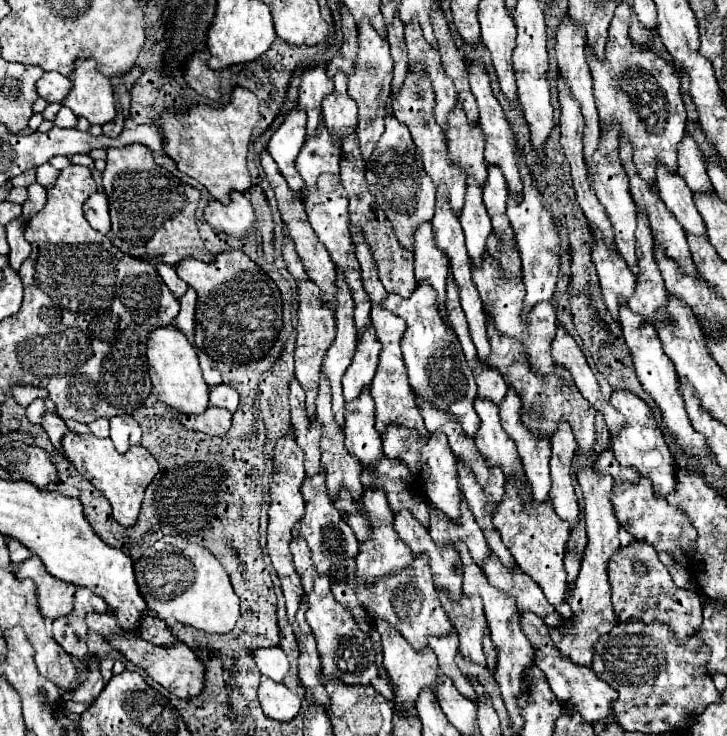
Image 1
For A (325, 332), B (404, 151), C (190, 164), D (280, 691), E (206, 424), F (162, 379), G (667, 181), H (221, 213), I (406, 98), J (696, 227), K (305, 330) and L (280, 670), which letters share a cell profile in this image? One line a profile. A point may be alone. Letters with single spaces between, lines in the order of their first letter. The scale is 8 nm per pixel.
A K
B
C
D
E
F
G J
H
I
L

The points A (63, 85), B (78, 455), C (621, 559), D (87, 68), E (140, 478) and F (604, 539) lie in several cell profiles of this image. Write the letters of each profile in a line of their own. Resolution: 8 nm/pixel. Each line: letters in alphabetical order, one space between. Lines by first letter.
A
B E
C
D
F

